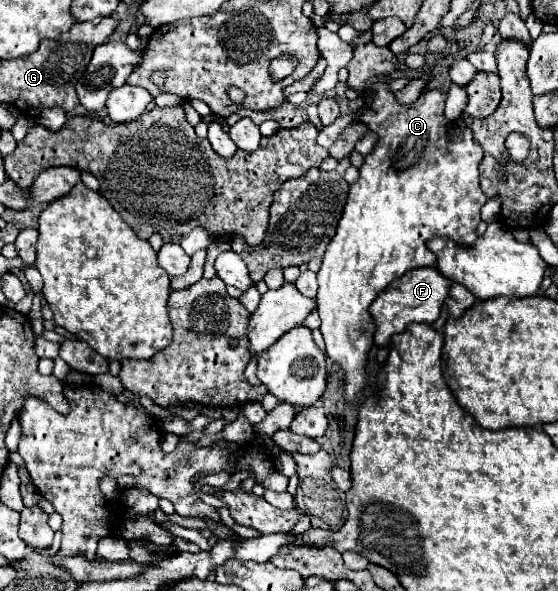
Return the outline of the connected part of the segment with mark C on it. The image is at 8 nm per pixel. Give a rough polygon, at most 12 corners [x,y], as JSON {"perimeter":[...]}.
{"perimeter":[[440,91],[378,133],[318,271],[344,403],[368,385],[370,303],[434,237],[478,239],[480,145]]}

